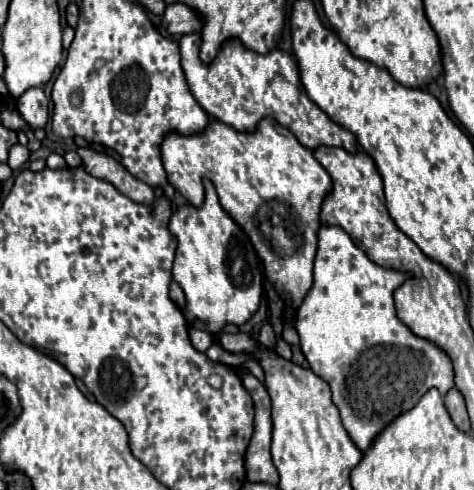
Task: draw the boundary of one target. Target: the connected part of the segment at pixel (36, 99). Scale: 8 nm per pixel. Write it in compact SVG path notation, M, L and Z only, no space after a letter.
M28 89L28 93L24 93L18 99L18 113L20 117L26 121L28 129L40 129L46 125L48 121L48 99L44 95L42 89Z

